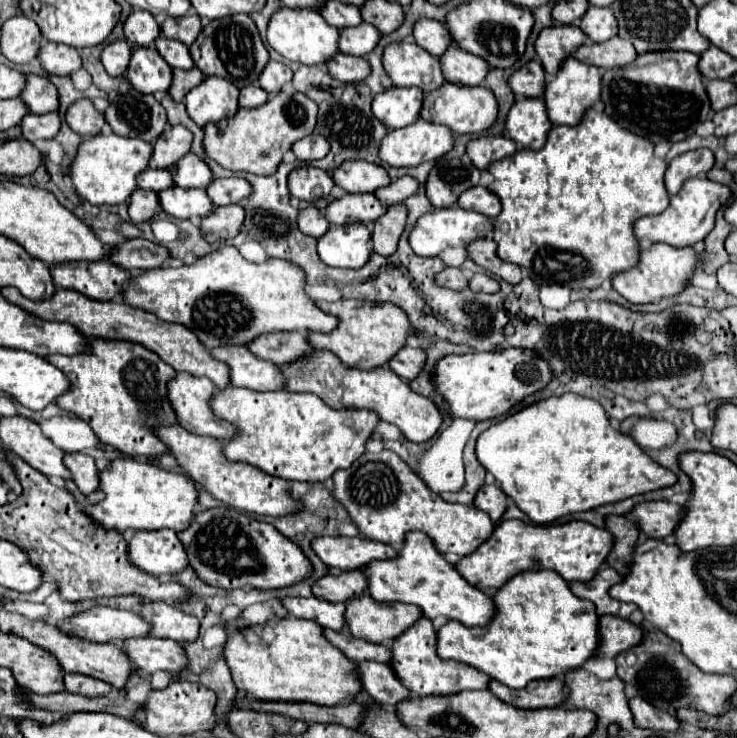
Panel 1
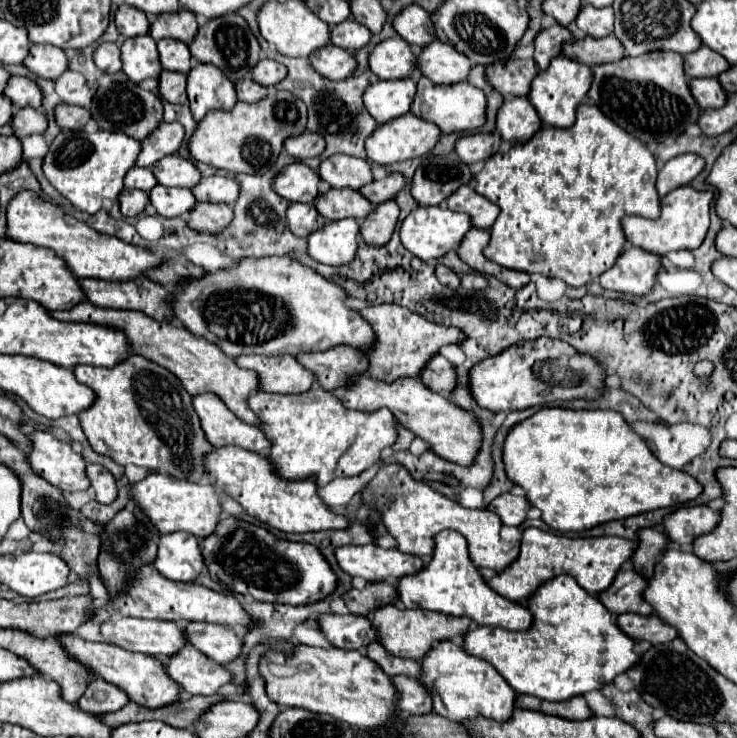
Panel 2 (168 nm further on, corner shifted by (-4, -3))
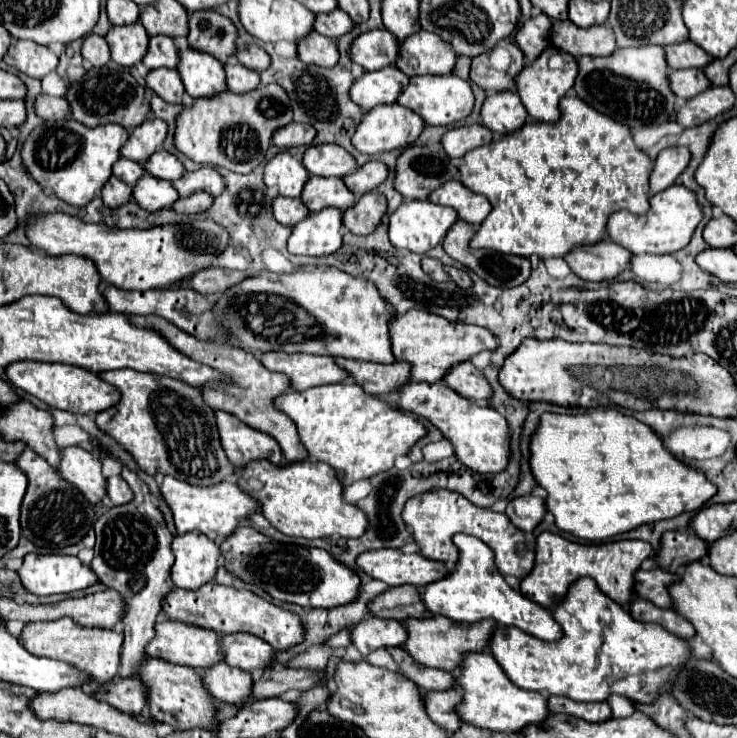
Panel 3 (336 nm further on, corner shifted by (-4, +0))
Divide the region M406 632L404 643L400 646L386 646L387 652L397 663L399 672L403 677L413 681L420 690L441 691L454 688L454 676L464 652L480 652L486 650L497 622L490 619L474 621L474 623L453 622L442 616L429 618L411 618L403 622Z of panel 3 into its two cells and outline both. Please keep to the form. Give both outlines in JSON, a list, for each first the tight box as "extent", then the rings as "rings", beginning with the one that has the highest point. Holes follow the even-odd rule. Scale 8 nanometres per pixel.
[{"extent":[400,616,498,673],"rings":[[[442,616],[411,618],[405,620],[402,625],[406,632],[404,643],[400,645],[402,650],[421,665],[452,673],[455,673],[458,668],[464,652],[486,650],[491,634],[498,626],[497,622],[490,619],[482,619],[481,621],[474,621],[474,623],[459,623]]]},{"extent":[384,646,454,691],"rings":[[[386,646],[384,649],[389,652],[393,657],[393,661],[397,663],[396,667],[399,667],[398,673],[413,681],[415,685],[419,686],[420,690],[441,691],[454,688],[452,672],[417,663],[400,646]]]}]

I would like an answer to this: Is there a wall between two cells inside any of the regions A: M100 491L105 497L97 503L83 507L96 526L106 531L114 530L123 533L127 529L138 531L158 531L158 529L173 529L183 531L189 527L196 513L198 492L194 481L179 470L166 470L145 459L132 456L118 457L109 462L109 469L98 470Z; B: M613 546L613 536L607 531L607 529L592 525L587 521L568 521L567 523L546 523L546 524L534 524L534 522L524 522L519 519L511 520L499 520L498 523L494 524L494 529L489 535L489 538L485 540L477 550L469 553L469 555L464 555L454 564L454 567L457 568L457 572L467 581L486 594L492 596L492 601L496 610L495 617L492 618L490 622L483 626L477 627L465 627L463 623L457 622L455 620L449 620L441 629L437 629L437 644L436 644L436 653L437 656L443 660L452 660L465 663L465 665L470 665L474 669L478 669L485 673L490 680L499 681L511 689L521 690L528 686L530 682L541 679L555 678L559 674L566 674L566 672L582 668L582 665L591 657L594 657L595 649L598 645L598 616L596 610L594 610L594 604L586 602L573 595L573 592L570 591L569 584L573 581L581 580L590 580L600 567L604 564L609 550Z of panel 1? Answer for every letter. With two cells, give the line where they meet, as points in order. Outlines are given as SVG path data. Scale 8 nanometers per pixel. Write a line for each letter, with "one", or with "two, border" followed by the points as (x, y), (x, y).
A: one
B: two, border (569, 583), (552, 569), (522, 570), (513, 574), (491, 595)

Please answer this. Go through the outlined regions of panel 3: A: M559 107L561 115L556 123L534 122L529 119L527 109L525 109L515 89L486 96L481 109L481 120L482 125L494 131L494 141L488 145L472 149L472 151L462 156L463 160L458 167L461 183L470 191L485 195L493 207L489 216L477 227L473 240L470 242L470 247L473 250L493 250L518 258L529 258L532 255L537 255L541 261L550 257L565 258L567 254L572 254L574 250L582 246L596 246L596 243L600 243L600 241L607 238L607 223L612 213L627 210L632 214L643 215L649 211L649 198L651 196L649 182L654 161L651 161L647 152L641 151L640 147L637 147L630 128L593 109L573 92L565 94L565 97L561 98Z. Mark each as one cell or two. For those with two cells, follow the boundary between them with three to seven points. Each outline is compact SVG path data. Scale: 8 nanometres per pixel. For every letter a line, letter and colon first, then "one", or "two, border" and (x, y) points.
A: two, border (530, 120), (513, 132), (495, 137)

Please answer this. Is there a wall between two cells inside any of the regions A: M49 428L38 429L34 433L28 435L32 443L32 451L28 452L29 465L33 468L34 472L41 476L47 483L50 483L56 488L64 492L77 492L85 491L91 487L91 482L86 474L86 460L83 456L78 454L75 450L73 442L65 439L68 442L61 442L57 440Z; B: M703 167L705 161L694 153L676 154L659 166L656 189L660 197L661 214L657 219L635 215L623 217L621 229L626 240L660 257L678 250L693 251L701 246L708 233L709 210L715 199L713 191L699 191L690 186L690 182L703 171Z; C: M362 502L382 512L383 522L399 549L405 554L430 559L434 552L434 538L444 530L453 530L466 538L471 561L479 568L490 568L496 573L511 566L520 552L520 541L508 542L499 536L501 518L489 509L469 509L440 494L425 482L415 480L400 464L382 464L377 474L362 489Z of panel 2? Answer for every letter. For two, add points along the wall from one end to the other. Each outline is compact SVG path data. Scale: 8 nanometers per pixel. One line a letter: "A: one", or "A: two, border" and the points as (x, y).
A: one
B: two, border (689, 185), (681, 185), (660, 198)
C: one

